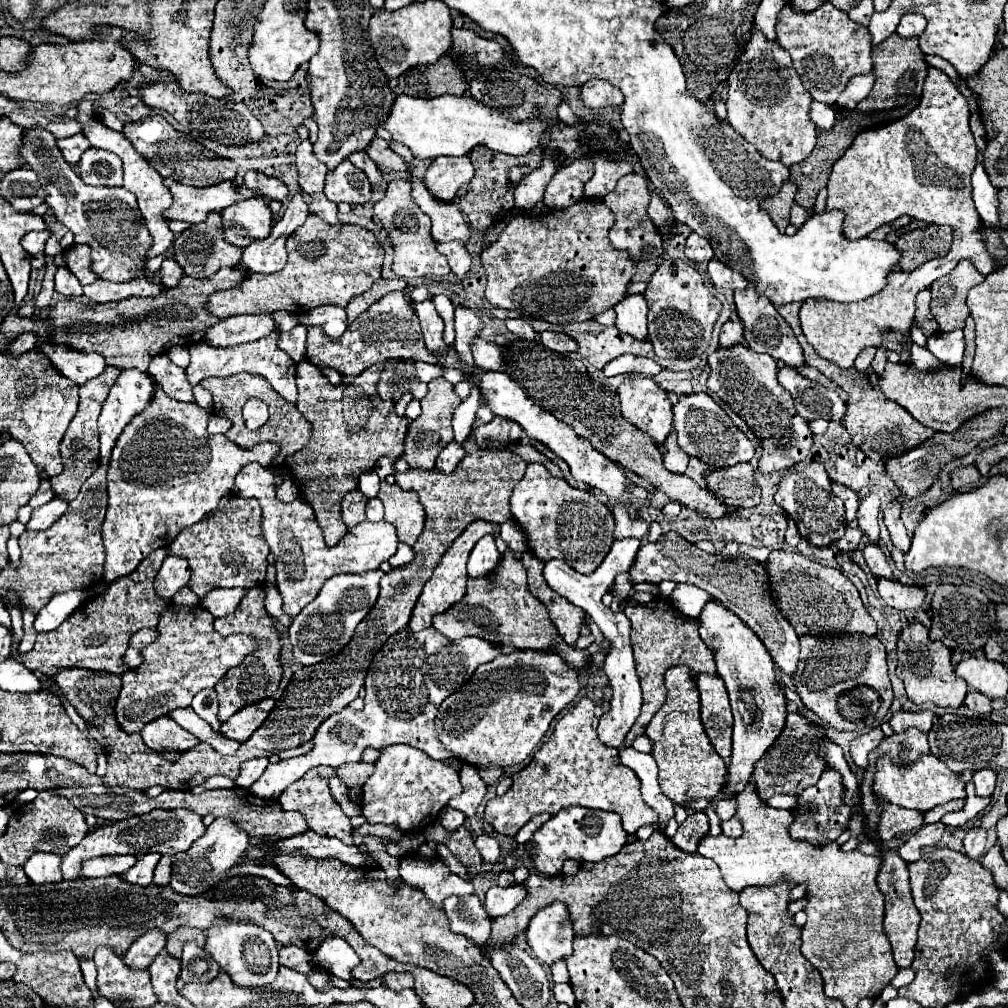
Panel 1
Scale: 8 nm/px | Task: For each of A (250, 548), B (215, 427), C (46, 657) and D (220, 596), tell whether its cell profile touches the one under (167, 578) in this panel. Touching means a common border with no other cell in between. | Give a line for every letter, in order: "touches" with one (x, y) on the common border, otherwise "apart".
A: touches (188, 563)
B: apart
C: touches (154, 581)
D: apart

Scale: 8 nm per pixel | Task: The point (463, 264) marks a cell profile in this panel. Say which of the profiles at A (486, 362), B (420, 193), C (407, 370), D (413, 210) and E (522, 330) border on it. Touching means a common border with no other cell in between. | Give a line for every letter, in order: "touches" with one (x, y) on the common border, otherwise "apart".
A: apart
B: touches (455, 240)
C: apart
D: touches (444, 256)
E: apart

